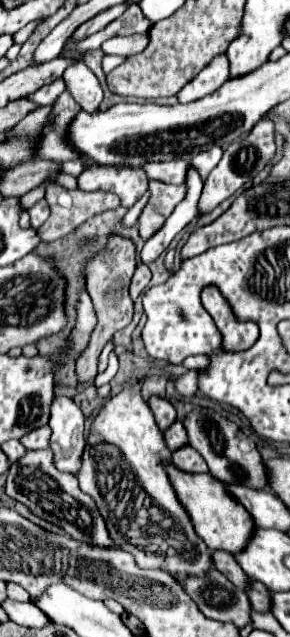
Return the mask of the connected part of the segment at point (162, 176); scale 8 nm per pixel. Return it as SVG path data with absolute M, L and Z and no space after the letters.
M182 159L168 161L168 163L146 163L146 165L142 165L142 169L150 179L156 179L162 183L172 183L172 185L182 185L186 171L188 171L188 163Z

